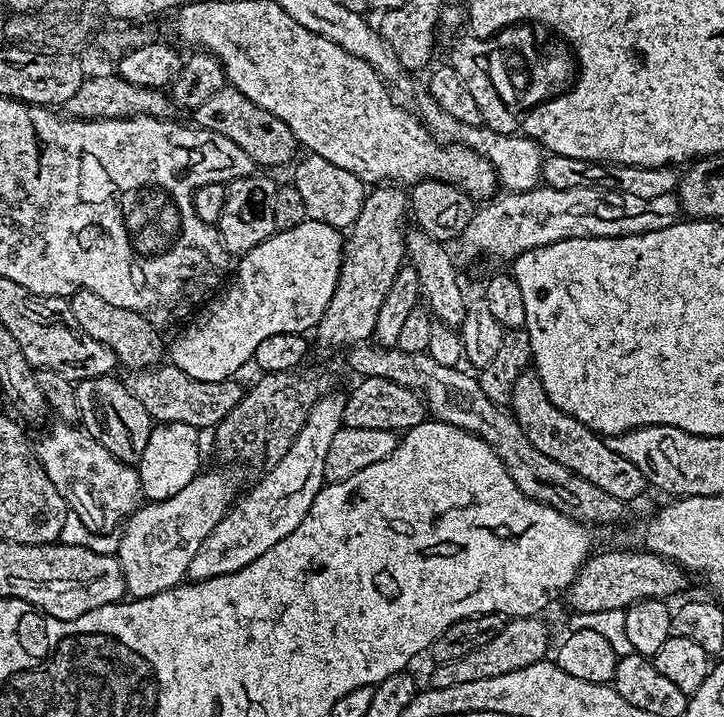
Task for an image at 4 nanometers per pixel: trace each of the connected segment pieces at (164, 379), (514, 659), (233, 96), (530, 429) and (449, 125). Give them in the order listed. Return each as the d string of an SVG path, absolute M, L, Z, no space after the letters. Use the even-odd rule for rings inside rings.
M153 366L147 370L136 370L131 373L132 380L127 381L128 389L134 394L134 398L138 398L138 402L142 402L142 406L146 406L146 410L151 414L153 421L169 424L170 422L186 422L186 426L194 426L201 430L215 429L216 425L222 422L222 418L226 418L226 414L230 414L230 410L234 410L234 406L238 406L238 402L244 396L245 385L239 384L239 379L223 380L222 382L198 382L198 378L190 378L190 374L182 374L182 370L171 366Z
M515 617L507 621L492 636L490 642L480 644L470 654L455 659L454 662L436 664L430 676L429 685L434 688L448 688L475 680L502 676L516 672L547 657L548 630L539 617Z
M231 86L219 88L214 94L210 94L210 98L206 98L206 102L202 102L202 106L194 110L194 116L195 127L205 128L214 134L222 134L222 138L230 138L230 142L234 142L234 146L240 147L241 150L246 150L246 154L250 154L250 158L261 169L272 170L268 168L280 168L288 163L291 165L297 159L298 145L294 134L278 134L282 140L266 140L272 138L266 134L268 122L266 110L250 102L250 98L246 98L246 94L242 94L237 88Z
M535 367L525 368L511 381L510 411L516 417L518 426L522 426L526 438L530 438L530 442L534 442L534 446L538 446L546 458L562 462L562 466L574 470L574 474L582 474L586 482L602 486L602 490L623 502L630 502L646 489L642 470L638 470L634 462L626 462L622 454L610 450L605 437L592 432L578 422L578 418L570 418L570 414L558 410L558 406L550 402L550 394L546 394L546 386L542 386L542 378L538 378Z
M420 90L416 96L414 111L424 121L430 135L440 143L461 144L463 148L474 150L479 156L485 156L496 170L496 179L501 189L509 193L530 191L541 183L540 171L545 153L541 145L531 140L529 136L523 134L507 136L483 126L466 126L458 122L458 118L450 118L450 114L446 114L446 110L442 110L442 106L438 106L438 102L434 102L434 98L424 90Z

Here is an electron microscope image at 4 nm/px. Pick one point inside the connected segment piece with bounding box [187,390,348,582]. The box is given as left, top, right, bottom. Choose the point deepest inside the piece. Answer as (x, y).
(275, 506)

